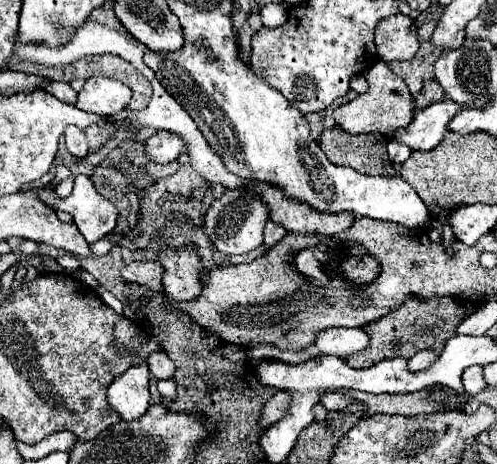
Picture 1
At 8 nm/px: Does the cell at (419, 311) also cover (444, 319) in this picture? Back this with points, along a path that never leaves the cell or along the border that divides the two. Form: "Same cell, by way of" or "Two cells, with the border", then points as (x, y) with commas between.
Same cell, by way of (443, 313)

